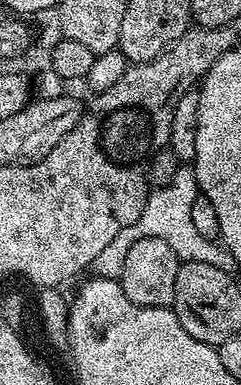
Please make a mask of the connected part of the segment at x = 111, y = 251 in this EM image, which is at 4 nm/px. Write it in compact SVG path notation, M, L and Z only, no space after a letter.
M181 166L169 183L152 187L147 193L141 218L137 218L133 226L121 230L121 234L117 234L117 238L113 238L113 242L109 242L109 246L105 246L101 254L97 254L93 265L94 275L104 280L118 280L121 266L125 266L125 254L129 246L133 246L133 242L141 238L161 238L161 242L166 242L180 258L193 258L197 262L209 262L218 268L224 267L224 249L216 241L201 238L189 214L193 207L193 198L200 194L195 170L191 166Z

